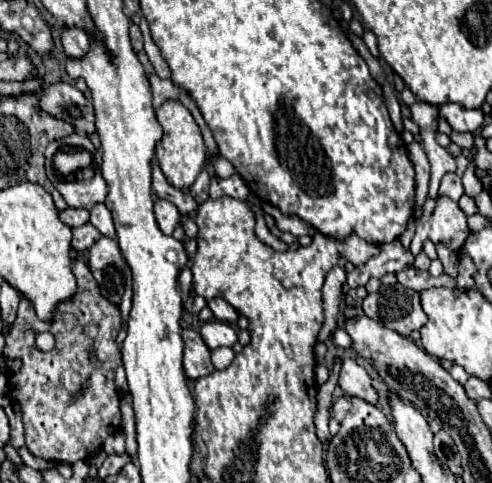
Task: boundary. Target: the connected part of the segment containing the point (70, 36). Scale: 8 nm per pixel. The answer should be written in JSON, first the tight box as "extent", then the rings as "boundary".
{"extent":[63,29,89,59],"boundary":[[[63,29],[63,49],[71,59],[83,59],[89,53],[89,37],[81,29]]]}

